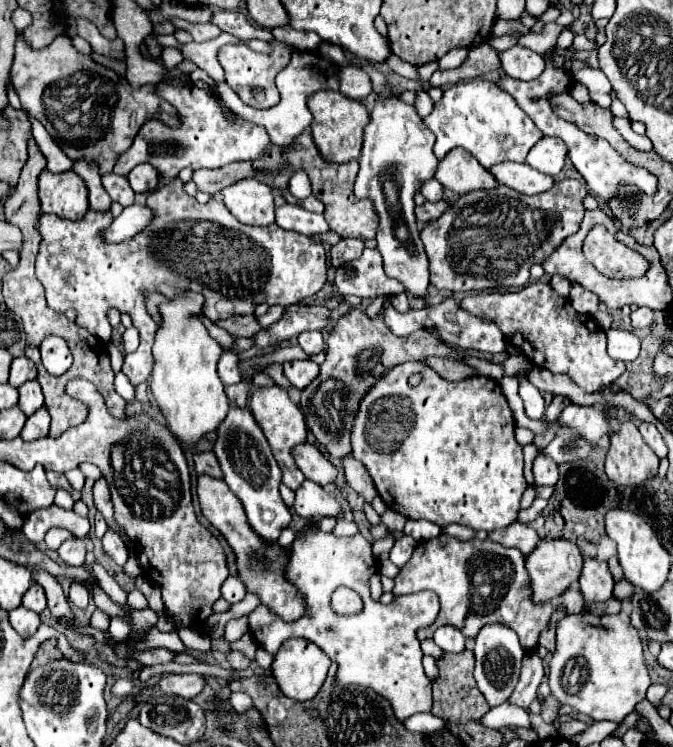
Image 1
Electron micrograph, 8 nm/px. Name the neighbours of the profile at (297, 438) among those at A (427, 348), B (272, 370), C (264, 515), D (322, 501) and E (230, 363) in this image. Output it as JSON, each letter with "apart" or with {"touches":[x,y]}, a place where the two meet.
{"A":{"touches":[303,416]},"B":{"touches":[281,386]},"C":{"touches":[268,443]},"D":{"touches":[299,485]},"E":"apart"}

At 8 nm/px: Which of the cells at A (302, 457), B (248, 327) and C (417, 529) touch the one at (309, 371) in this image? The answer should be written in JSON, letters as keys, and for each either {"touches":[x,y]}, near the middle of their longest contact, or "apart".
{"A":"apart","B":"apart","C":"apart"}

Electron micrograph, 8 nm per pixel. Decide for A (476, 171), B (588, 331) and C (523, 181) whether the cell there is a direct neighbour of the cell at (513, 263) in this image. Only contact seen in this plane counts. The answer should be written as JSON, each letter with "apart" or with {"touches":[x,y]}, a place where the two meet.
{"A":{"touches":[479,190]},"B":{"touches":[479,291]},"C":{"touches":[525,194]}}

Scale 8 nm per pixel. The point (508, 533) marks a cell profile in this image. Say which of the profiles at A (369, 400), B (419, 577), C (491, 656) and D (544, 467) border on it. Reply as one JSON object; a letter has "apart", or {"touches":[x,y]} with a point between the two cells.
{"A":{"touches":[503,527]},"B":{"touches":[507,546]},"C":"apart","D":"apart"}

